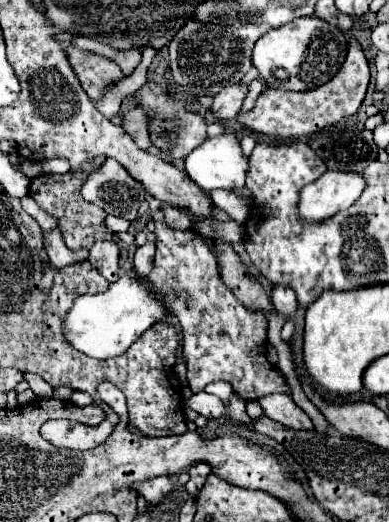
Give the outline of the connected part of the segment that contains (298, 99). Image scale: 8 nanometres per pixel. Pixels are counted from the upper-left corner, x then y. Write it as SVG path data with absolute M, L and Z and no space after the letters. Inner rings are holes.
M351 39L347 59L345 59L343 67L339 69L339 73L331 81L327 81L325 85L315 87L311 91L303 91L303 93L269 87L259 95L259 99L251 111L239 113L239 121L245 127L249 127L251 131L271 135L271 137L293 137L295 139L301 135L311 135L323 127L329 127L331 123L337 123L343 117L355 115L359 105L365 99L369 79L371 79L369 61L367 61L359 41Z

